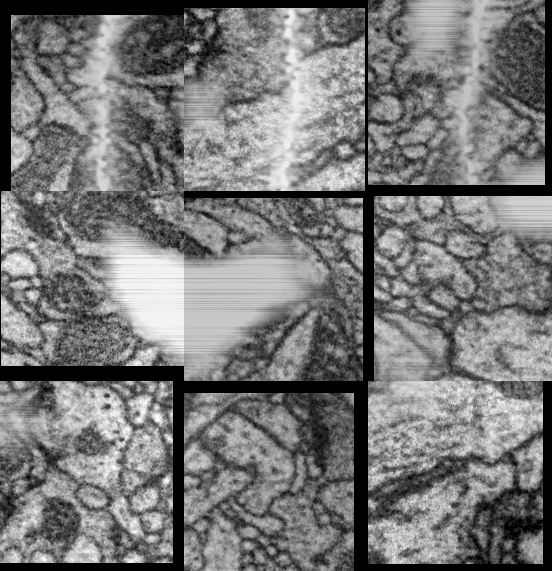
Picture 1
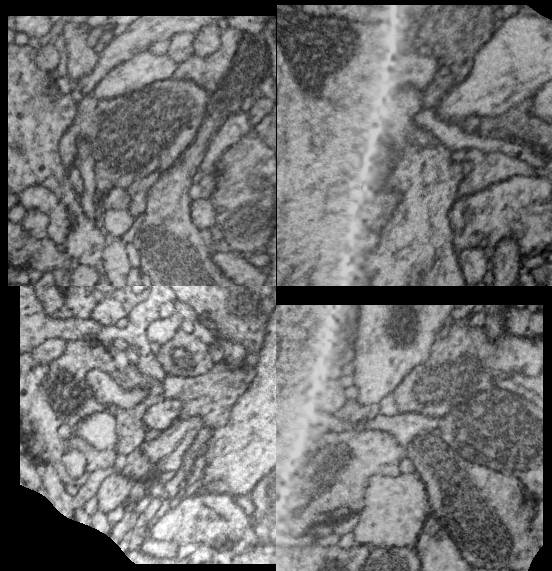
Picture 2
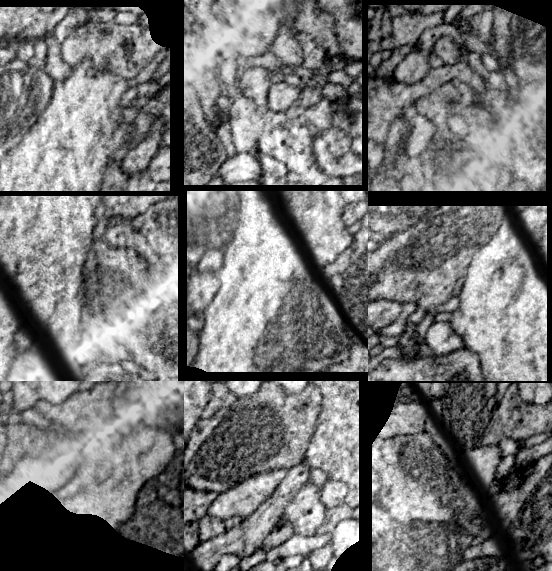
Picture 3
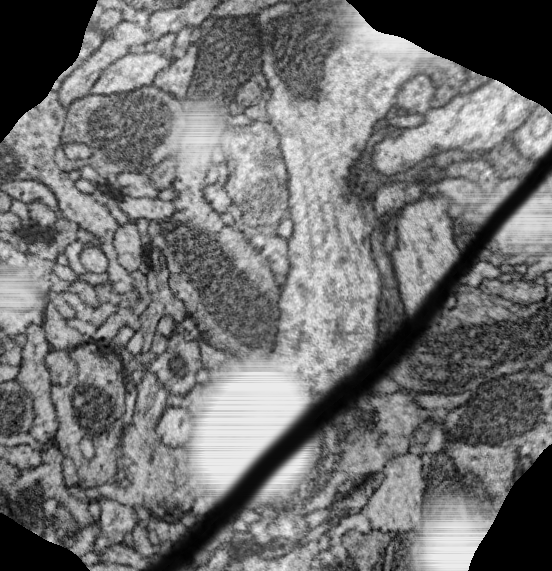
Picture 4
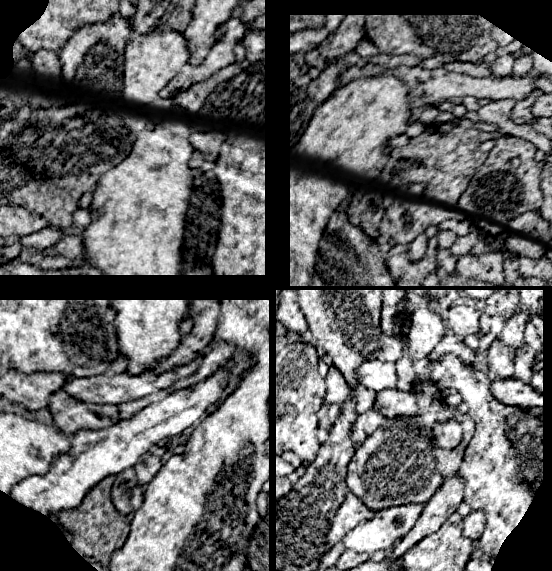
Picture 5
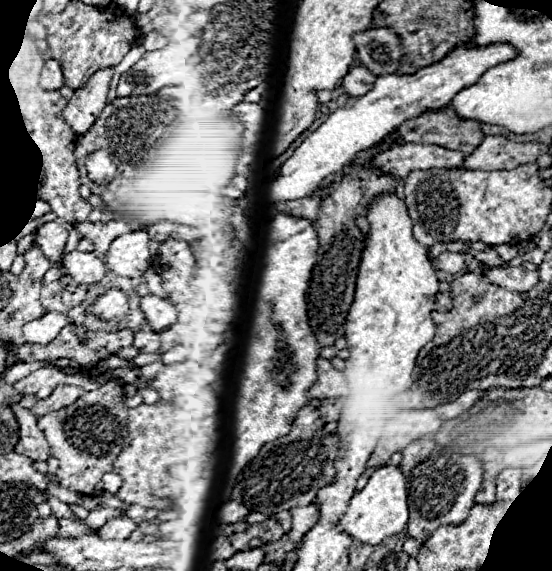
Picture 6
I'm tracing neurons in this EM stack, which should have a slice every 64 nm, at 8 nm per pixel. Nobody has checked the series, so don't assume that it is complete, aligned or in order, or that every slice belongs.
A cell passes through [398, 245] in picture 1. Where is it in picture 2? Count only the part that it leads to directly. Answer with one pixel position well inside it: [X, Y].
[113, 492]

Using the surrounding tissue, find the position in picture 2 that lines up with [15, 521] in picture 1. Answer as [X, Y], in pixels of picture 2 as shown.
[38, 432]

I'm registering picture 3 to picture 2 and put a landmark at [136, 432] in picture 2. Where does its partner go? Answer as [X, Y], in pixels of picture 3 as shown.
[392, 133]

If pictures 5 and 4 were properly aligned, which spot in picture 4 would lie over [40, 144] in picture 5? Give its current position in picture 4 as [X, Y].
[515, 349]

